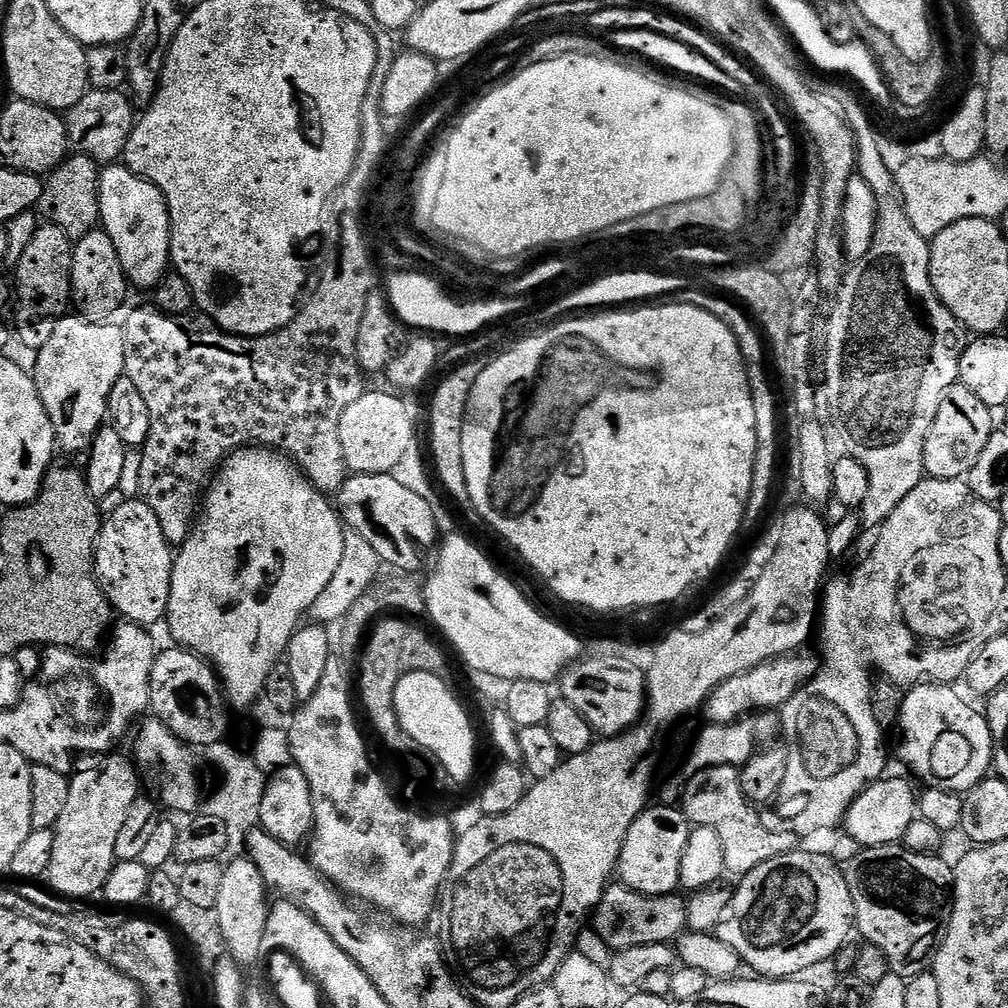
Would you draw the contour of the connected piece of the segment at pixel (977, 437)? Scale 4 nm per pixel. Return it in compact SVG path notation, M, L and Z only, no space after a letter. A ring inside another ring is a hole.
M961 382L950 386L950 390L942 394L942 402L938 402L934 426L930 426L930 434L926 434L925 473L933 480L964 480L974 462L978 462L986 442L990 442L990 434L994 430L992 416L993 409L982 402L974 390Z

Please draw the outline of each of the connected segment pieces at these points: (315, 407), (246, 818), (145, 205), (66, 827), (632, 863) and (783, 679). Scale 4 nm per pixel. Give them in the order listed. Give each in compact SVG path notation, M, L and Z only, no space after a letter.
M348 272L348 276L344 276L344 280L340 280L340 284L336 284L336 280L328 279L326 282L319 282L315 285L316 293L311 296L310 299L301 307L300 311L297 312L296 317L288 323L286 328L280 328L276 332L270 333L269 336L236 336L232 332L225 332L223 328L219 328L215 322L209 320L207 316L203 314L189 314L186 316L168 316L164 312L159 310L153 310L151 307L144 308L141 312L136 312L132 317L129 318L128 321L123 321L122 327L124 329L124 341L126 342L126 362L124 363L124 376L128 377L130 382L134 384L138 388L138 392L142 394L142 398L145 399L146 405L149 407L150 418L152 419L152 425L150 426L150 432L148 439L145 441L142 447L142 453L144 453L144 457L140 460L140 492L139 495L142 497L144 503L149 504L150 507L154 510L154 514L158 518L158 522L162 526L162 530L164 531L164 537L168 539L169 544L173 546L179 546L184 543L185 540L188 539L190 533L192 533L194 527L194 521L198 516L198 509L202 504L202 497L205 495L206 489L209 484L212 483L217 472L220 471L221 464L224 463L225 460L228 459L232 453L236 452L240 448L246 448L249 446L267 446L275 451L284 453L285 456L288 457L289 460L296 463L299 466L300 471L307 476L309 482L311 482L316 489L325 494L335 494L340 491L340 487L348 481L350 471L346 462L346 454L343 453L342 448L342 439L339 433L339 423L342 422L342 416L346 413L346 410L349 409L354 402L358 401L358 398L362 398L366 391L366 385L364 385L364 377L366 377L365 370L362 369L359 358L359 330L362 326L363 322L363 314L366 310L366 306L362 306L362 302L346 302L346 292L354 292L354 294L362 294L365 292L366 295L371 295L374 291L374 284L372 284L368 280L356 280L356 284L352 284L352 272Z
M223 740L211 744L204 750L205 756L222 774L220 788L201 803L198 812L204 817L214 817L226 823L229 847L243 847L249 832L259 825L260 804L268 781L266 772L257 765L251 755L244 755L236 750L229 741Z
M113 162L100 168L100 185L98 186L98 202L100 203L99 227L114 242L114 250L118 250L118 262L122 262L124 276L133 289L149 288L155 290L161 280L170 272L172 258L172 227L170 226L170 210L164 192L158 186L145 180L143 176L130 171L123 163Z
M105 755L104 764L85 772L77 771L68 781L70 794L54 829L54 854L50 854L46 873L49 886L64 896L92 896L95 892L97 895L118 863L114 842L118 842L130 806L141 799L142 792L137 765L129 757L128 761L116 755Z
M679 807L645 808L630 826L620 851L618 880L643 896L671 896L680 888L682 850L686 850L690 825Z
M789 654L768 660L754 666L745 673L738 674L728 681L721 682L702 705L702 713L709 725L734 724L749 714L762 713L765 709L781 709L803 684L808 684L816 677L822 664L815 655Z

